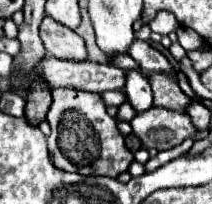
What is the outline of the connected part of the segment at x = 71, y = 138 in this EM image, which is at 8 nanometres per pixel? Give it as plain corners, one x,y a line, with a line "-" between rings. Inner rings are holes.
56,88
52,90
52,106
46,118
52,128
52,134
48,136
50,160
66,172
116,178
120,172
126,172
128,164
134,160
124,146
124,136
118,132
116,120
106,114
100,94

